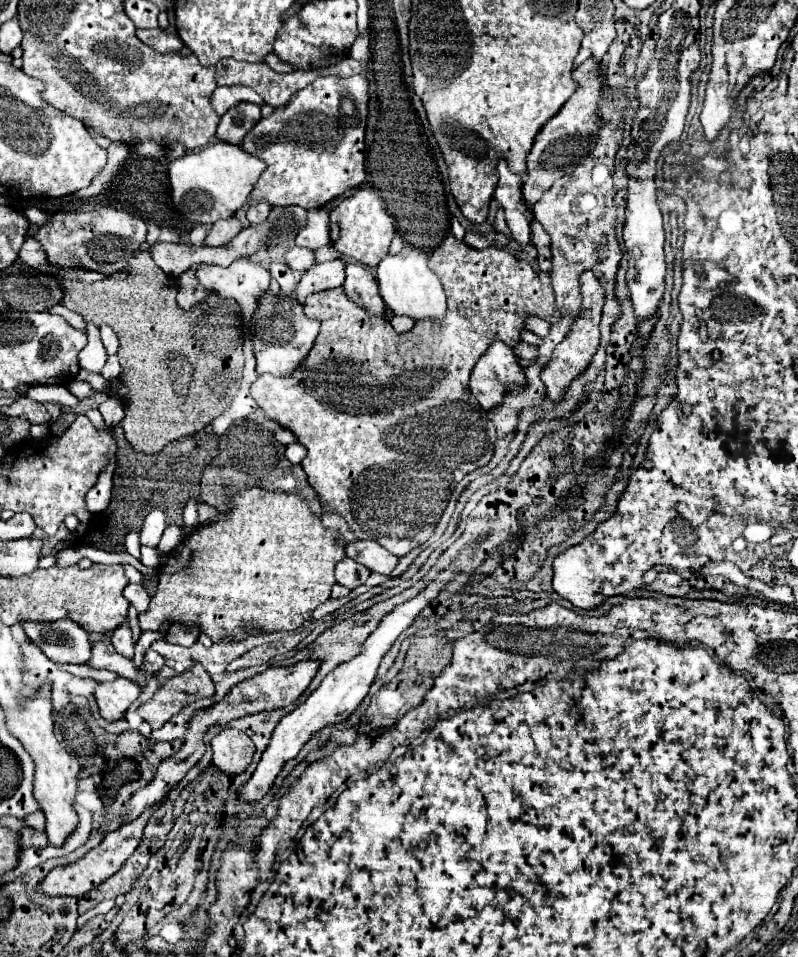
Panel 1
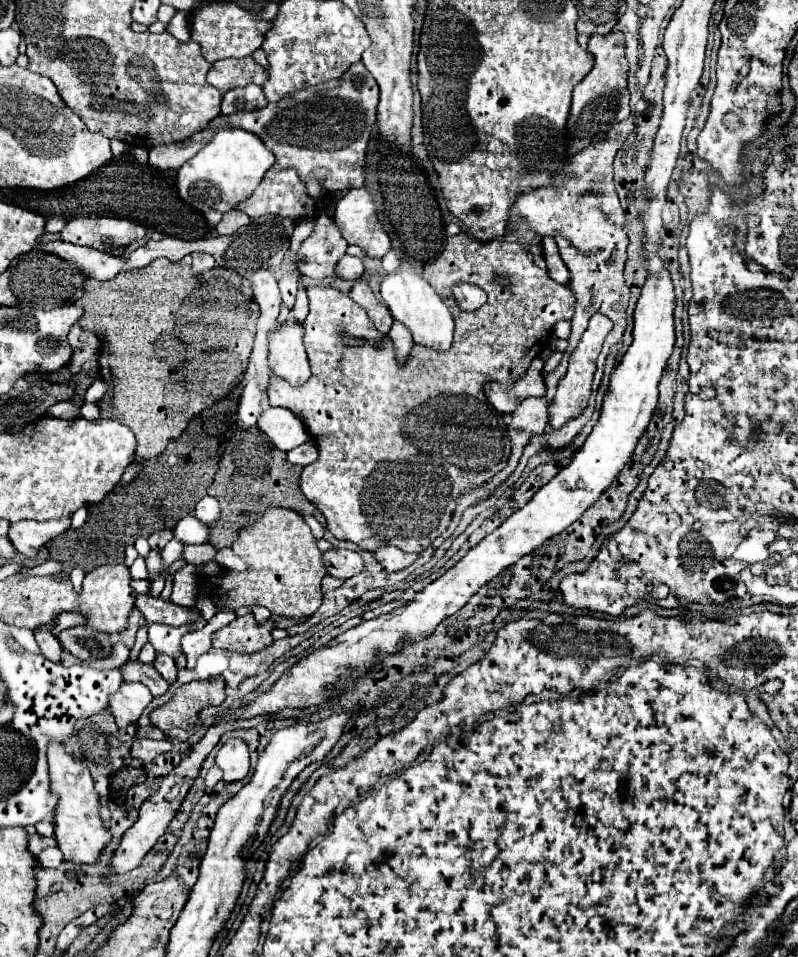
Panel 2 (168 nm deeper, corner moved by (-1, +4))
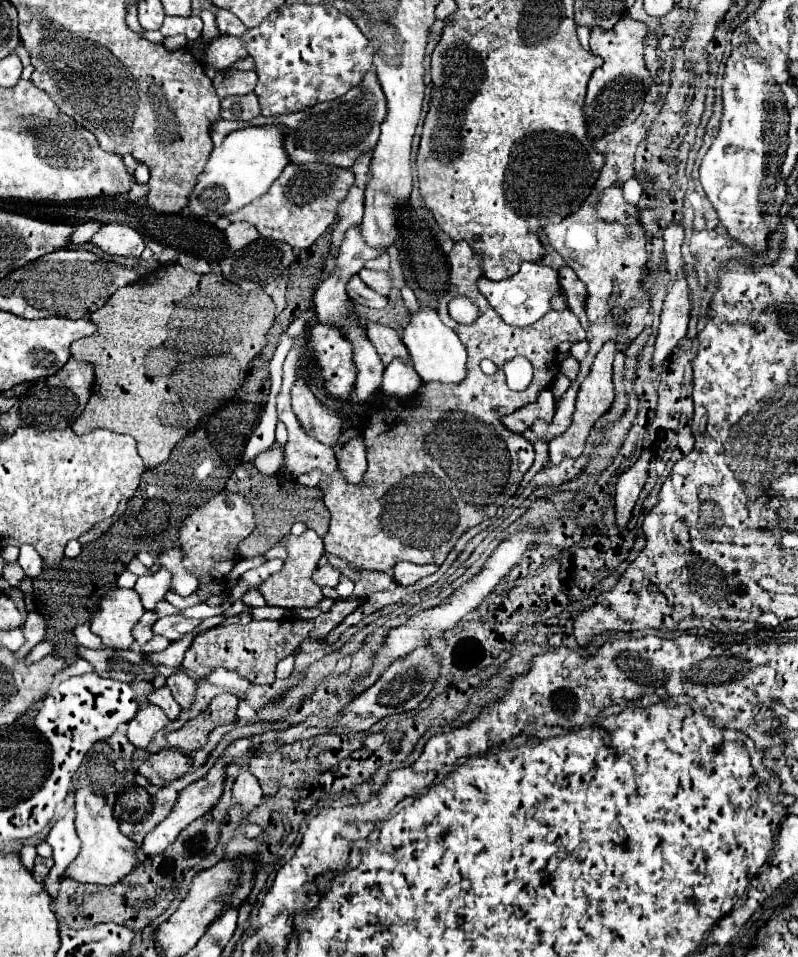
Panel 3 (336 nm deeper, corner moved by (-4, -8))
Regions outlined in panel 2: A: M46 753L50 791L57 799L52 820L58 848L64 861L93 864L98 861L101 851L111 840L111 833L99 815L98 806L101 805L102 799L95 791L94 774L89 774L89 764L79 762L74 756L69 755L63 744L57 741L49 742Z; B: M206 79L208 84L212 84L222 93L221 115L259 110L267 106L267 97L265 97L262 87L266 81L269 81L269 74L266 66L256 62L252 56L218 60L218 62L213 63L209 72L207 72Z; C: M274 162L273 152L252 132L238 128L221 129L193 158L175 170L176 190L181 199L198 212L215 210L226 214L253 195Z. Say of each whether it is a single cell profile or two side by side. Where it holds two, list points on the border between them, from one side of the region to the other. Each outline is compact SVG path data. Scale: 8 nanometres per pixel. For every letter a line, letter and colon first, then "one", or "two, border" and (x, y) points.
A: one
B: two, border (262, 86), (256, 83), (248, 83), (232, 87), (222, 93)
C: one

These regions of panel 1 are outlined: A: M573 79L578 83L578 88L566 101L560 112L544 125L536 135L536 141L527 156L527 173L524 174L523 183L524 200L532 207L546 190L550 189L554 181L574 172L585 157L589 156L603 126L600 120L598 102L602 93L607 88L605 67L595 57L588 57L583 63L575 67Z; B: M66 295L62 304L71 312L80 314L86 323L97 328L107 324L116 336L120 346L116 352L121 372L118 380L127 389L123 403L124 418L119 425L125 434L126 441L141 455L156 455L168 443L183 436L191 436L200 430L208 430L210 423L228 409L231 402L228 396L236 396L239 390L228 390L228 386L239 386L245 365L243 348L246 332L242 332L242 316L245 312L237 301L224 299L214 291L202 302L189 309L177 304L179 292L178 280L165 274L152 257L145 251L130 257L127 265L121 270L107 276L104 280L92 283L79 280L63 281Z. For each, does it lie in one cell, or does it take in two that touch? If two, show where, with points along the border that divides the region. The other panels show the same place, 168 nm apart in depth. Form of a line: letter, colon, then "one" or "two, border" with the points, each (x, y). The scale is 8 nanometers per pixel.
A: one
B: one

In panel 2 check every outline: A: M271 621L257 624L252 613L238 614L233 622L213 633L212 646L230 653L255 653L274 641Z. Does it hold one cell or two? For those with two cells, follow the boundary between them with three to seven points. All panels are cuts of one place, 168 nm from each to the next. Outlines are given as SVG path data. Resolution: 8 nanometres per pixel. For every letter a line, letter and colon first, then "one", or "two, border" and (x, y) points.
A: one

